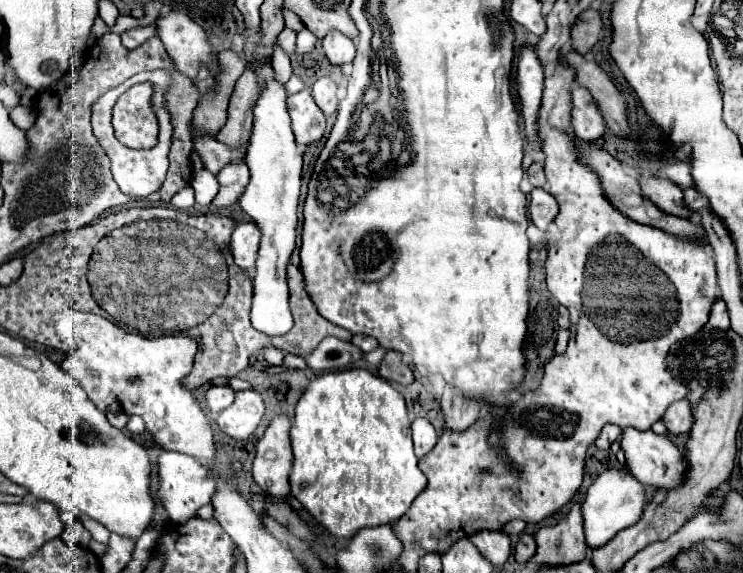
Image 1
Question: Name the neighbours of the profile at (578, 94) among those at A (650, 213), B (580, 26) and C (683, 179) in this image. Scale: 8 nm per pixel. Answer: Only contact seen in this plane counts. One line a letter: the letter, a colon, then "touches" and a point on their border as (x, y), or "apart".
A: touches (584, 140)
B: apart
C: apart

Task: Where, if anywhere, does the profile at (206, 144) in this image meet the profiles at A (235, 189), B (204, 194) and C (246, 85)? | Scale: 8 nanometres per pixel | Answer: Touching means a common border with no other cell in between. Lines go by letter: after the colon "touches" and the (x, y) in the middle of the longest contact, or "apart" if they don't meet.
A: touches (230, 163)
B: touches (209, 171)
C: touches (228, 144)

